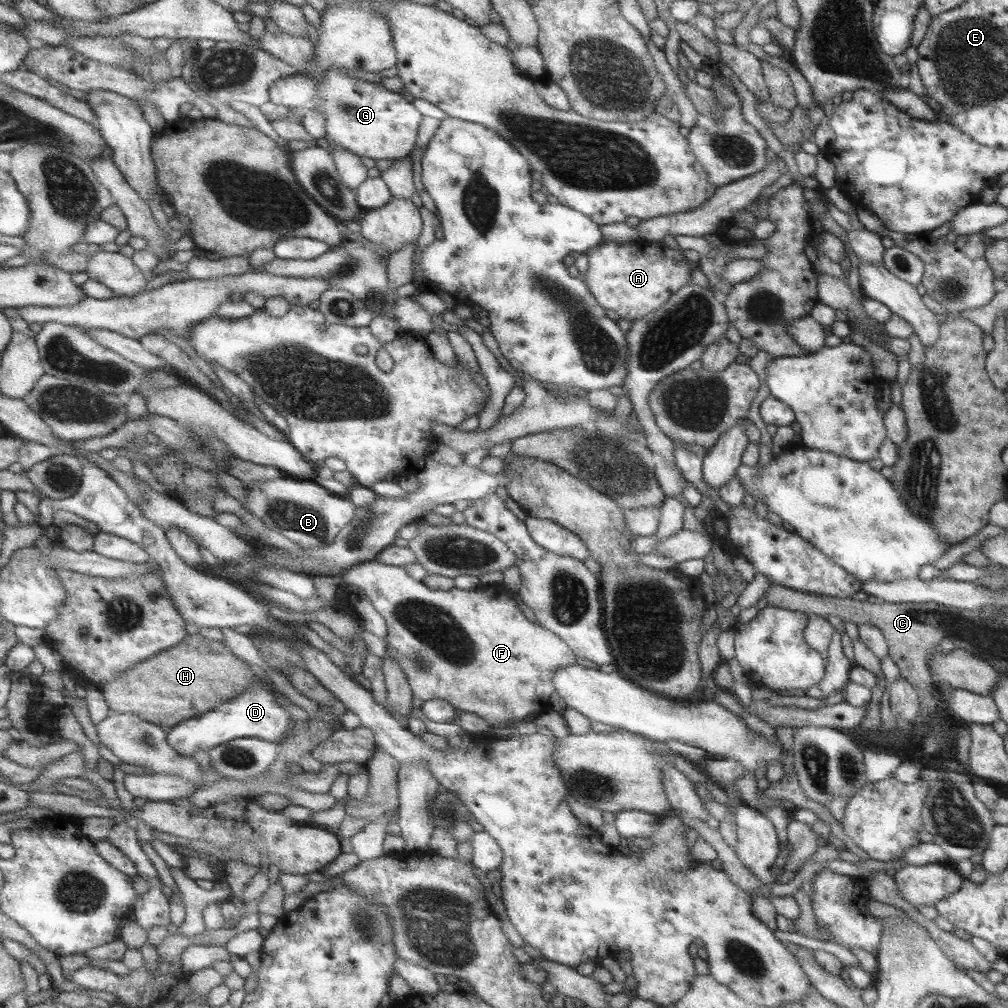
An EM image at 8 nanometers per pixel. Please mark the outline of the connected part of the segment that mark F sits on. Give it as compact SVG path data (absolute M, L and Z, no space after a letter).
M377 560L359 563L359 565L351 567L351 569L345 570L342 573L348 579L349 585L359 586L367 594L371 602L373 602L375 609L387 619L387 641L389 642L391 654L393 654L393 658L397 658L401 670L404 670L405 674L407 674L414 696L421 701L435 700L435 698L447 700L447 702L450 702L458 710L476 714L491 726L499 726L499 724L505 724L505 722L526 720L527 716L548 711L548 700L551 700L551 694L553 692L557 692L554 680L555 671L561 667L567 667L577 662L577 654L573 652L570 644L567 644L567 641L564 641L562 637L555 634L551 629L545 628L539 622L531 622L516 606L514 600L511 598L511 594L507 593L507 590L503 590L503 588L486 586L484 584L481 588L473 591L462 590L461 588L453 588L447 591L432 590L427 584L423 583L423 580L419 581L411 578L404 567L381 564Z

